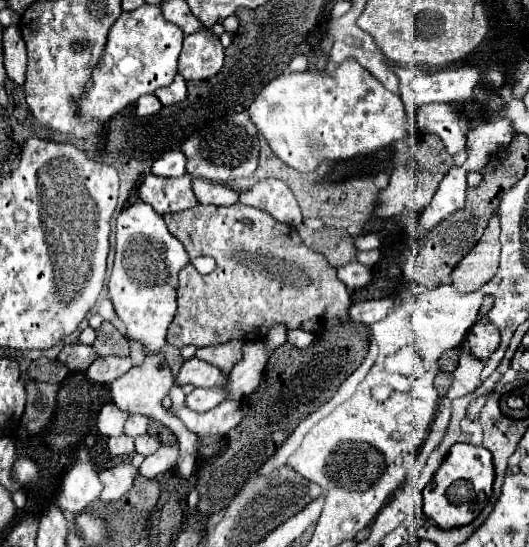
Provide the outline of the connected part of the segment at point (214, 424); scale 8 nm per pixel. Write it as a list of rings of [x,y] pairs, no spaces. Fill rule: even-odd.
[[[172,386],[168,392],[172,400],[172,412],[182,420],[182,424],[194,432],[200,440],[206,436],[226,436],[234,426],[238,426],[242,412],[240,412],[240,402],[236,400],[224,400],[216,408],[212,408],[206,414],[192,412],[186,406],[186,394],[182,392],[180,386]]]

